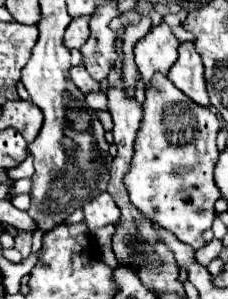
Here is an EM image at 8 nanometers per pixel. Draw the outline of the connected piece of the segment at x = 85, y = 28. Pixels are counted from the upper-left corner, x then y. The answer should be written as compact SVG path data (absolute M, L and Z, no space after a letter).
M77 16L77 20L71 20L65 32L65 44L67 48L81 48L89 38L89 20L91 16Z

